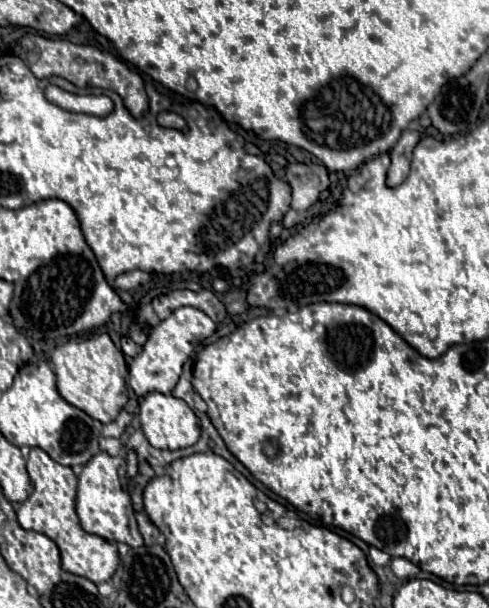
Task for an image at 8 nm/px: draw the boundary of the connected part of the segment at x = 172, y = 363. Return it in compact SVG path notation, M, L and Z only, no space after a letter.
M182 306L174 310L164 322L160 322L150 332L148 342L144 344L142 352L132 358L130 386L136 392L136 396L146 396L148 392L170 394L174 386L178 384L184 362L190 358L190 354L202 340L214 334L214 330L216 330L216 324L202 310L192 308L192 306Z

